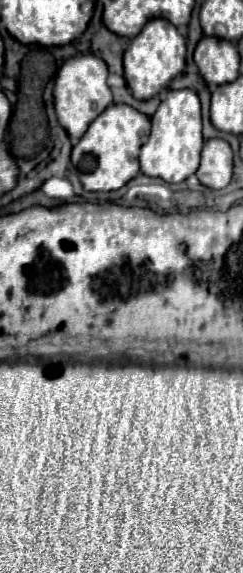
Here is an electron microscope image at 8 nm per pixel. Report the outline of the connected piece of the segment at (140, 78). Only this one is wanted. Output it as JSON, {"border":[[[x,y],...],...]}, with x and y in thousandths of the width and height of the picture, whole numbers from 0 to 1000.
{"border":[[[613,35],[597,49],[531,73],[506,101],[514,115],[514,140],[531,157],[564,175],[613,175],[654,164],[728,129],[761,119],[761,66],[753,59],[695,42],[695,35]]]}

